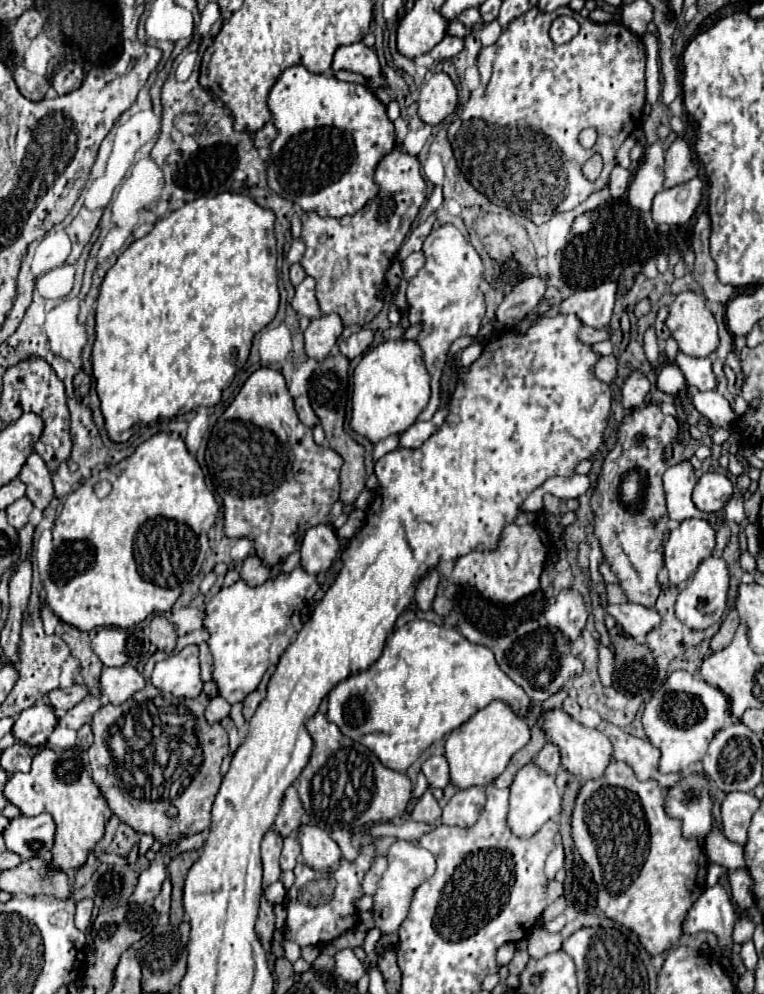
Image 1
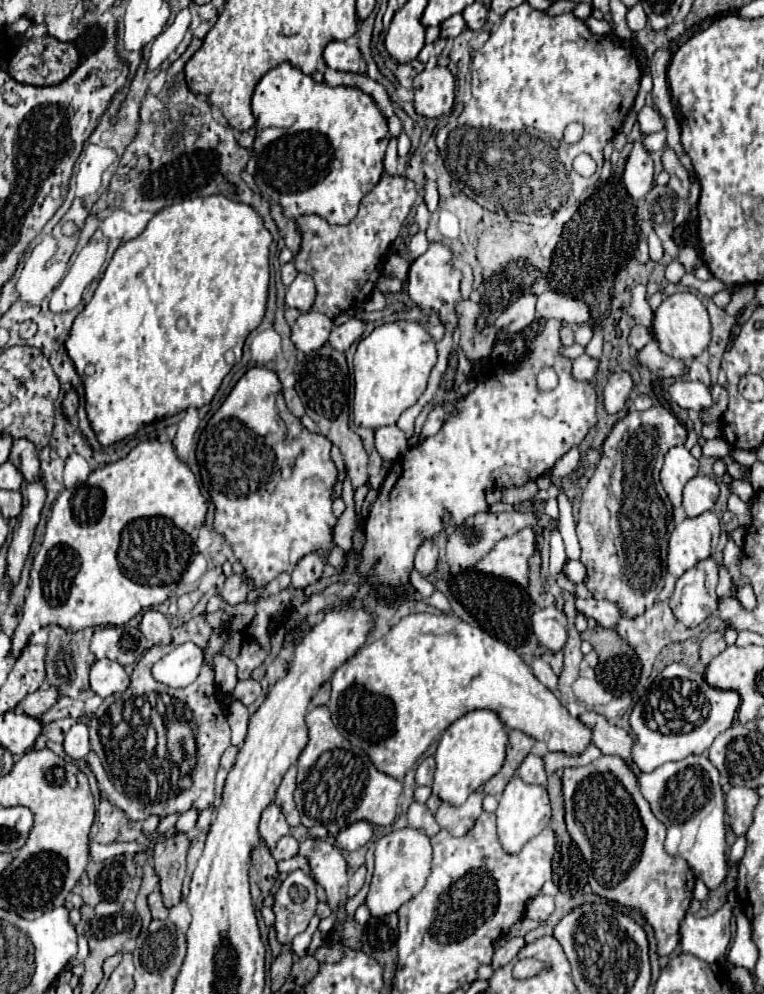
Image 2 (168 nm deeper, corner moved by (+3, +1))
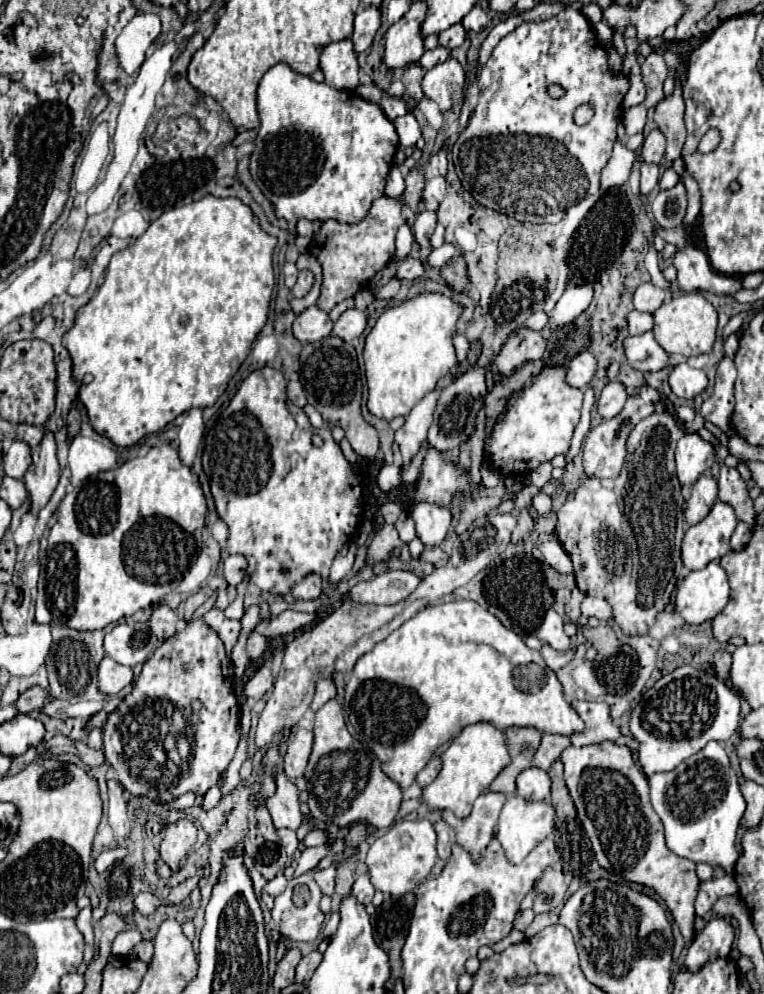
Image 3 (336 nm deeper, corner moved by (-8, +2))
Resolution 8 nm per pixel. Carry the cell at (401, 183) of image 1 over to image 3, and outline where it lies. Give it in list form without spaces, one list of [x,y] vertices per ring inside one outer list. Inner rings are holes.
[[[383,195],[373,201],[367,217],[361,223],[347,225],[347,223],[337,223],[333,219],[323,221],[321,231],[313,239],[311,249],[309,249],[317,257],[321,269],[323,269],[321,295],[317,301],[319,309],[329,313],[343,299],[355,297],[355,293],[361,291],[365,285],[369,287],[375,273],[381,271],[395,257],[397,229],[407,223],[401,215],[403,205],[405,205],[403,199]]]

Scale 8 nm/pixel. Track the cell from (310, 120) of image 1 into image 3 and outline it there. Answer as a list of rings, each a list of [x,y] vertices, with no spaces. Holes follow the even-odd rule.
[[[279,63],[275,67],[271,67],[261,83],[259,83],[259,89],[257,89],[257,111],[259,111],[259,119],[261,119],[261,127],[259,127],[259,135],[255,139],[255,151],[251,155],[251,175],[257,183],[257,187],[263,191],[263,195],[275,205],[275,213],[277,217],[283,217],[287,221],[299,221],[301,217],[305,219],[319,219],[319,221],[325,221],[325,219],[335,219],[339,223],[359,223],[365,219],[365,215],[369,213],[369,207],[371,203],[383,195],[385,191],[385,181],[387,181],[387,175],[389,175],[389,169],[393,167],[393,157],[395,157],[395,151],[399,147],[399,139],[397,139],[397,133],[395,133],[395,127],[393,123],[385,117],[385,113],[381,111],[381,107],[377,103],[371,103],[371,101],[365,101],[361,99],[357,93],[347,93],[347,91],[339,91],[339,89],[331,89],[327,83],[317,83],[313,81],[311,77],[307,75],[301,75],[297,73],[295,69],[291,69],[291,65],[287,63]]]

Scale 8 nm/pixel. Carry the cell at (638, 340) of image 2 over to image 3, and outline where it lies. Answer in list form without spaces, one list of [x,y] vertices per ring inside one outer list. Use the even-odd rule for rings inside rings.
[[[633,311],[633,313],[629,313],[627,321],[629,321],[629,333],[631,335],[643,335],[645,331],[653,329],[653,315],[651,313]]]

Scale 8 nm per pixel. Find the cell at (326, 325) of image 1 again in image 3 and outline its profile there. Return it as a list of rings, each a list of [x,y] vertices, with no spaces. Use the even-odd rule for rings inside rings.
[[[309,307],[305,309],[293,323],[293,335],[305,345],[305,343],[315,343],[321,341],[323,337],[329,337],[333,329],[333,321],[325,311],[319,307]]]

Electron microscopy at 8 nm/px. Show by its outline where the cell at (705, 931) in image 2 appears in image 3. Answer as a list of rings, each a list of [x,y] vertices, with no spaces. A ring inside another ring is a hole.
[[[723,917],[707,919],[703,929],[695,935],[695,939],[687,951],[685,967],[689,971],[697,971],[703,963],[707,963],[711,959],[729,957],[733,939],[735,939],[735,931],[727,919],[723,919]]]

